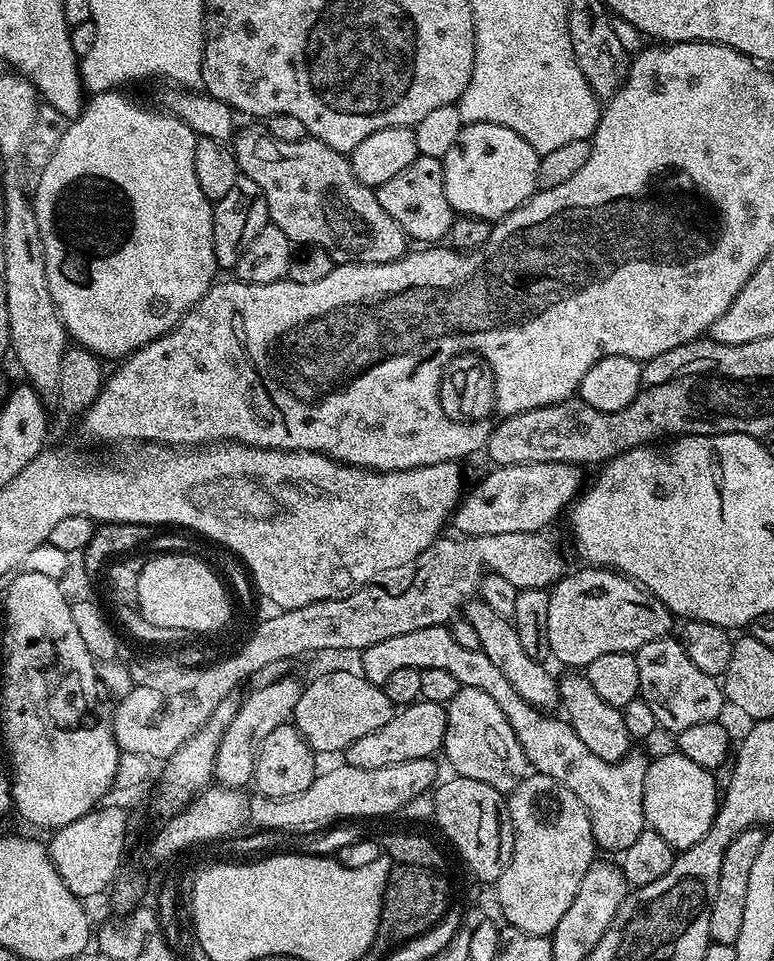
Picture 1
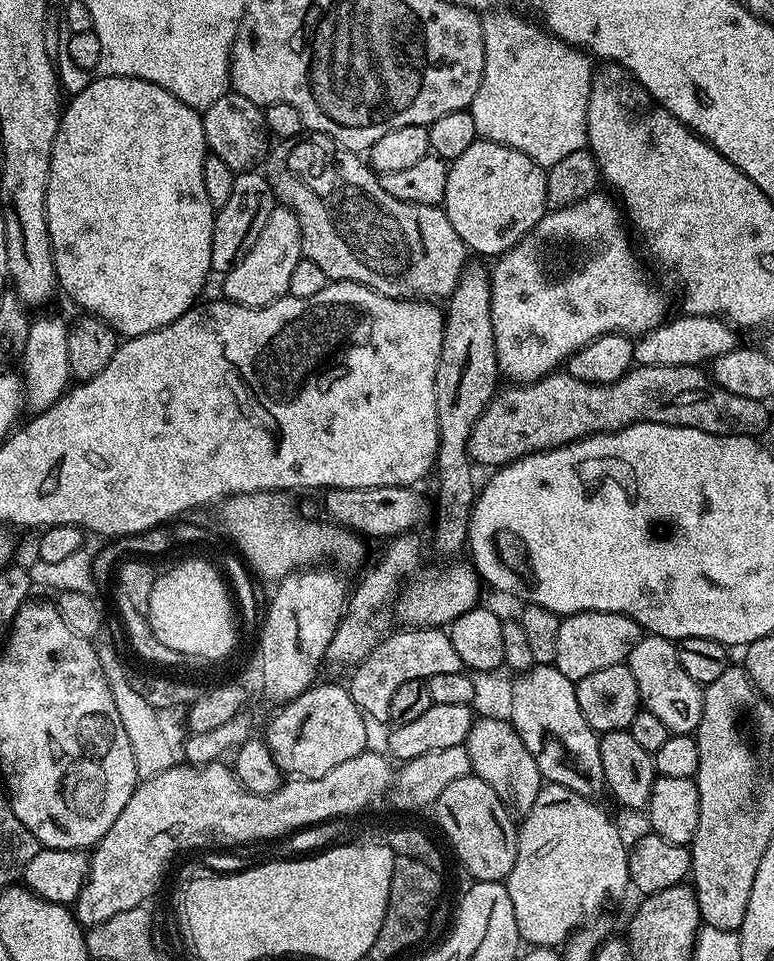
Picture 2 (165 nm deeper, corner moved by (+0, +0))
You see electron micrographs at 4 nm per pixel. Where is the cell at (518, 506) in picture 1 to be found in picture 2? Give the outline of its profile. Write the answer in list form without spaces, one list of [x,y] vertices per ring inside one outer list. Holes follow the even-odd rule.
[[[378,486],[377,488],[333,488],[331,490],[325,491],[323,493],[324,496],[324,508],[328,511],[327,519],[331,521],[333,524],[338,524],[342,528],[349,529],[361,537],[369,538],[368,536],[384,536],[383,538],[391,538],[393,536],[402,536],[408,533],[411,533],[413,530],[416,530],[416,527],[419,526],[420,523],[423,522],[424,519],[429,519],[430,516],[430,500],[423,496],[422,493],[416,492],[415,487],[409,486],[407,488],[403,488],[402,486]]]

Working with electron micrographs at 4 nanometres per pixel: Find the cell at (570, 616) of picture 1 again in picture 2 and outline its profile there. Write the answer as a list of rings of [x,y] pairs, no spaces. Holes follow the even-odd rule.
[[[576,612],[563,617],[558,626],[558,650],[554,666],[566,674],[566,678],[574,682],[581,680],[586,678],[586,674],[594,674],[594,670],[606,670],[606,666],[625,663],[634,646],[638,646],[641,635],[640,624],[626,614]]]

